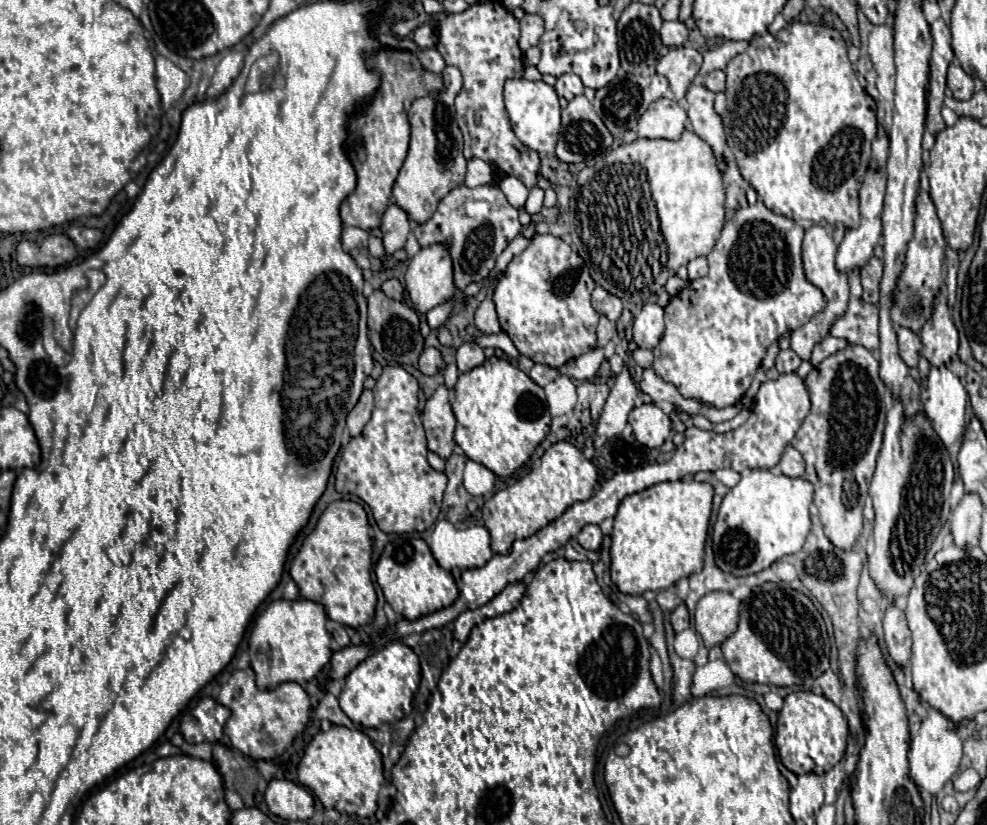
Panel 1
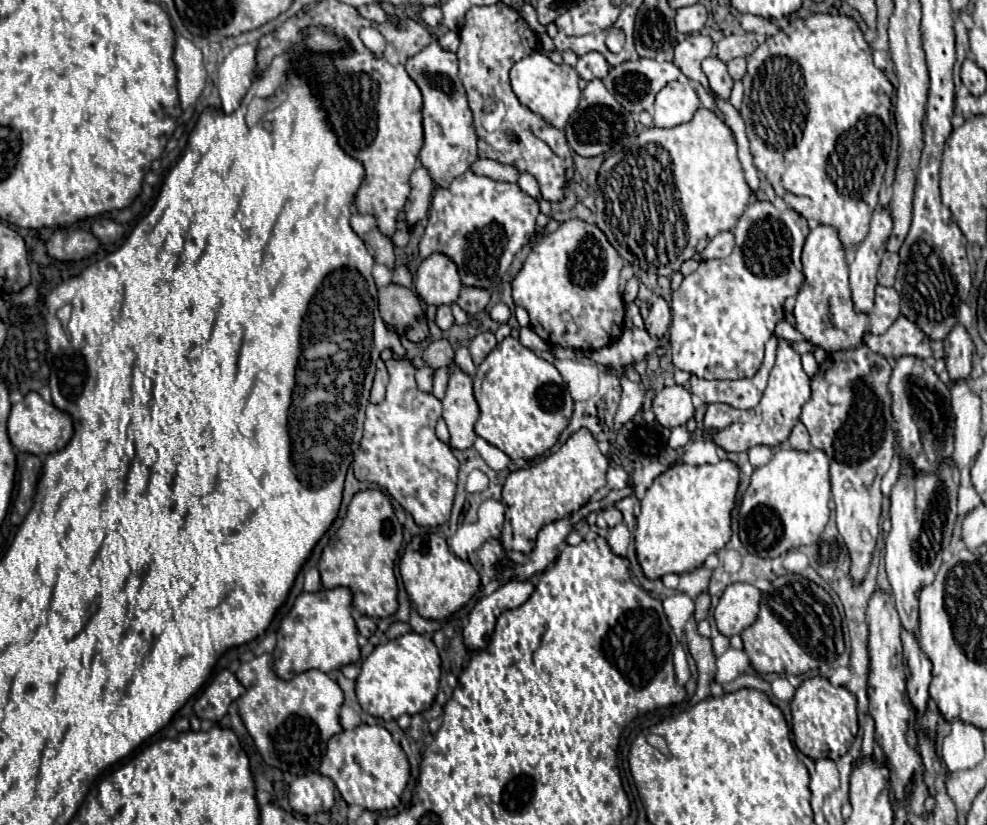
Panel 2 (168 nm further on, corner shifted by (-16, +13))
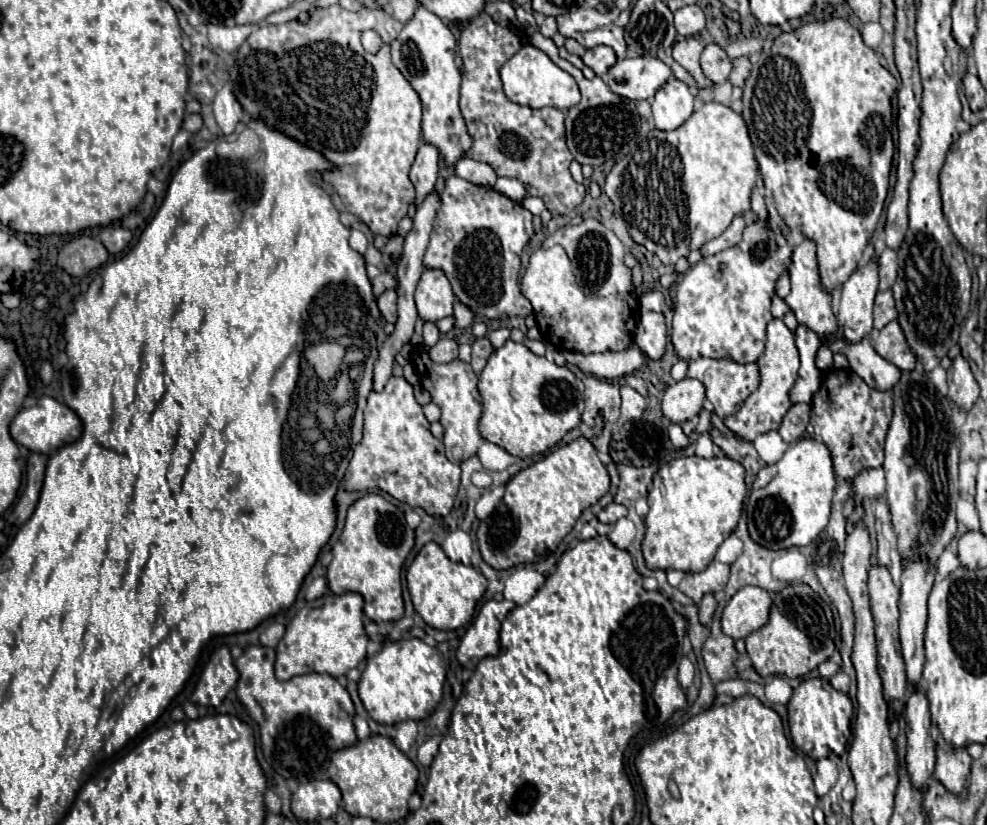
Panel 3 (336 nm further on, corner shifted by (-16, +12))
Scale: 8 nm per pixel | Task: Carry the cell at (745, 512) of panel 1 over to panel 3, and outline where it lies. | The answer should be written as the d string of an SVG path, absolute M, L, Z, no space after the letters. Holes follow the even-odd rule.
M798 439L784 457L764 467L750 491L746 515L752 539L768 549L788 549L812 543L828 525L836 475L828 447L818 439Z

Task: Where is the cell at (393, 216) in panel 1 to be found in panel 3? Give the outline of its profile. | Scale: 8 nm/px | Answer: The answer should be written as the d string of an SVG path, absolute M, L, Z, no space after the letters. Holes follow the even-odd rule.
M420 143L416 161L410 169L410 179L418 191L430 191L434 185L416 185L416 183L432 183L438 175L438 149L432 143Z

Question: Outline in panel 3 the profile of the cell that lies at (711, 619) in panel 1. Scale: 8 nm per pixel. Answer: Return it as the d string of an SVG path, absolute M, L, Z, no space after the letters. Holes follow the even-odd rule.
M742 587L726 605L724 613L722 613L722 629L728 637L732 639L746 639L752 631L764 627L764 623L768 623L768 615L770 615L770 607L772 607L772 597L768 591L760 589L760 587Z

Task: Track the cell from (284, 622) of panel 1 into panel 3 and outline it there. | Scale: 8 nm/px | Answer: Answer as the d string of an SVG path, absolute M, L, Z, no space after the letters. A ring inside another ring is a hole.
M326 593L316 601L308 601L288 623L284 637L276 647L276 677L280 681L288 681L304 673L328 673L332 677L340 677L358 667L366 659L368 645L362 607L364 599L360 593Z

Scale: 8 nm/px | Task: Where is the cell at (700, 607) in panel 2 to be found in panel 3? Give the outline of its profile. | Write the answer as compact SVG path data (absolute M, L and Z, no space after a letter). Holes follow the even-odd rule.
M704 595L704 599L702 599L700 605L698 605L698 609L700 609L700 623L702 623L702 625L710 625L716 607L718 607L716 597L714 597L714 595Z

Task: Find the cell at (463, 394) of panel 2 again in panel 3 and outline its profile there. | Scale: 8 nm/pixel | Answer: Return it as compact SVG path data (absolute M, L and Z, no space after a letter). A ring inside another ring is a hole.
M422 345L418 347L414 353L412 353L412 365L416 367L418 371L418 377L420 377L420 385L430 393L432 397L432 403L436 403L442 411L440 415L440 423L444 427L444 445L446 445L446 455L450 461L456 461L454 459L454 447L460 447L462 449L462 461L476 455L478 447L484 443L484 439L480 437L478 433L478 419L482 415L482 399L480 399L480 393L476 389L476 383L478 383L478 377L476 373L472 371L472 367L460 359L452 361L452 363L434 363L430 357L428 357L428 349Z

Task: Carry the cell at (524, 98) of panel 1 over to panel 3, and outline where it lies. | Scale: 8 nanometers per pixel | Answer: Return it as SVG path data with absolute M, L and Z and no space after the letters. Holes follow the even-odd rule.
M526 43L520 47L518 53L514 53L502 67L500 67L500 79L504 85L504 93L510 101L518 105L528 105L532 109L542 109L542 107L556 107L556 109L570 109L580 101L580 89L574 77L566 71L562 71L552 59L536 49L534 45Z

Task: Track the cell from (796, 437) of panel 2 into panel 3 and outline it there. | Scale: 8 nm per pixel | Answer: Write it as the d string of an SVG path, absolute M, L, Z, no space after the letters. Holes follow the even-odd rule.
M794 403L784 415L778 433L786 443L792 443L804 435L806 425L808 425L808 403Z

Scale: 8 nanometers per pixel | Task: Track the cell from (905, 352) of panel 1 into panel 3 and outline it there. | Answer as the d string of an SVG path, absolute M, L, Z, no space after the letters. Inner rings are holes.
M892 321L892 323L884 325L880 331L876 331L874 339L872 339L872 347L876 349L876 353L880 357L884 357L886 361L890 361L892 365L896 365L902 371L906 371L906 369L912 371L916 367L916 355L908 347L898 321Z

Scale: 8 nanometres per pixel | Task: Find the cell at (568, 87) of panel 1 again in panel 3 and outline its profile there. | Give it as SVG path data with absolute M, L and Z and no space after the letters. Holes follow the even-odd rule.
M606 45L597 46L596 49L588 49L582 57L582 61L596 71L596 75L604 75L612 67L617 57L614 51Z

